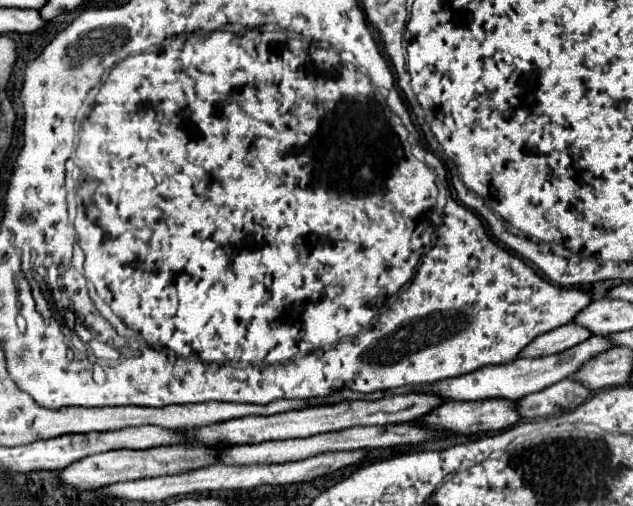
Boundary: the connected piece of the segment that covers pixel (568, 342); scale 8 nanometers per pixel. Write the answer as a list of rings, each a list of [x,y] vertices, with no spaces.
[[[569,323],[569,325],[557,327],[557,329],[541,335],[537,339],[533,339],[521,351],[521,357],[537,359],[537,357],[547,357],[547,355],[557,355],[557,353],[561,353],[565,349],[575,347],[577,343],[581,343],[581,341],[585,341],[589,337],[591,337],[591,333],[587,333],[587,329]]]

